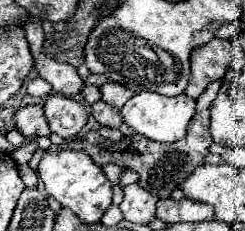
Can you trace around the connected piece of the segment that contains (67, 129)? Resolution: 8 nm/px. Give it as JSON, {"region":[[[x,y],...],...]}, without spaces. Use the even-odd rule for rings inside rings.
{"region":[[[49,94],[43,110],[45,110],[45,118],[49,122],[51,132],[63,138],[77,136],[77,132],[87,122],[87,112],[83,104],[61,94]]]}

